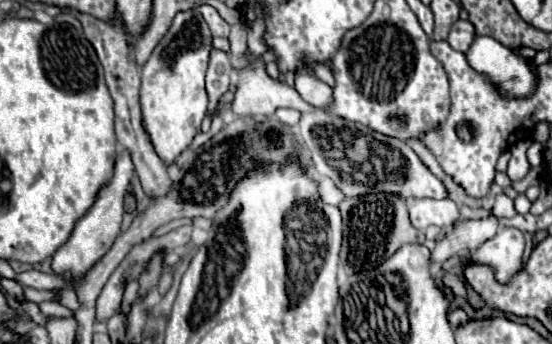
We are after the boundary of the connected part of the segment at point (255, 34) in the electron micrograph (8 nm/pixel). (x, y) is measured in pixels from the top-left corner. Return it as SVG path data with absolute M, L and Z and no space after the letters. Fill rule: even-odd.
M263 16L253 21L249 26L249 34L247 34L247 52L251 52L251 56L263 56L269 52L269 48L263 42L263 32L265 32L265 24L263 24Z

